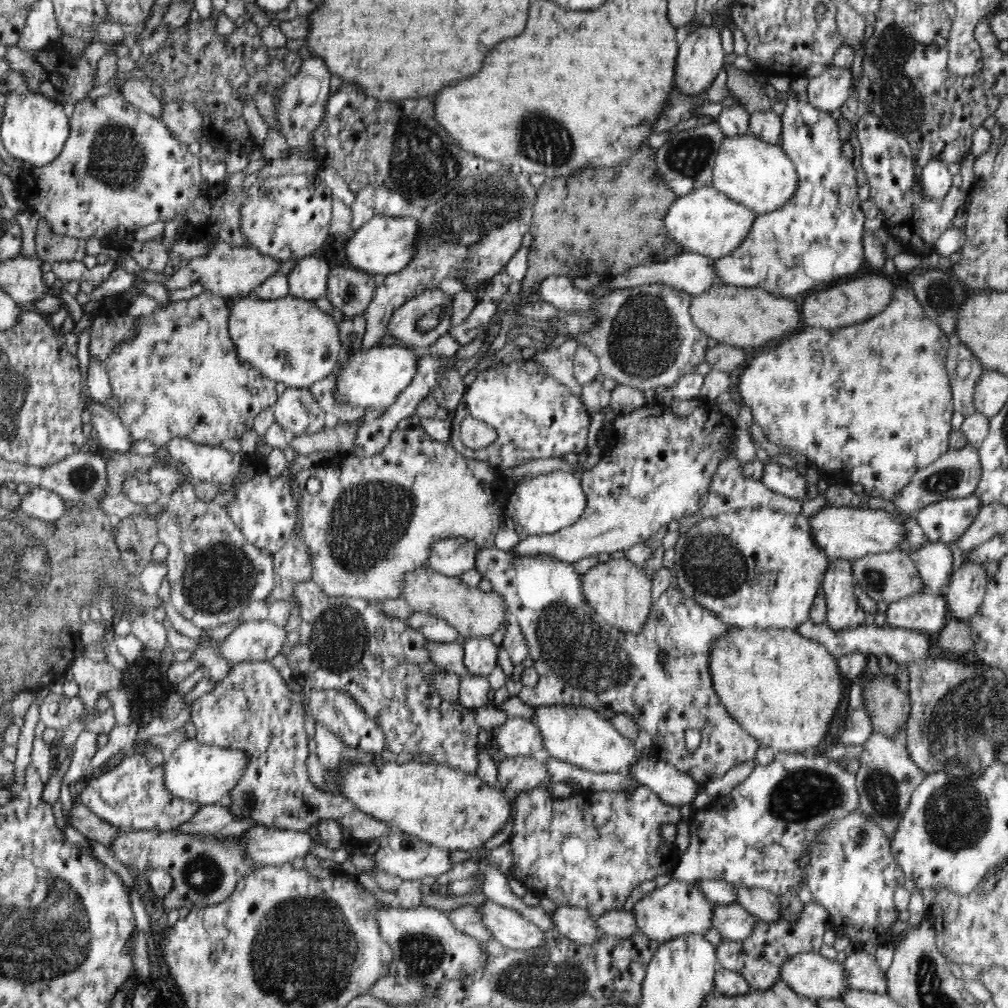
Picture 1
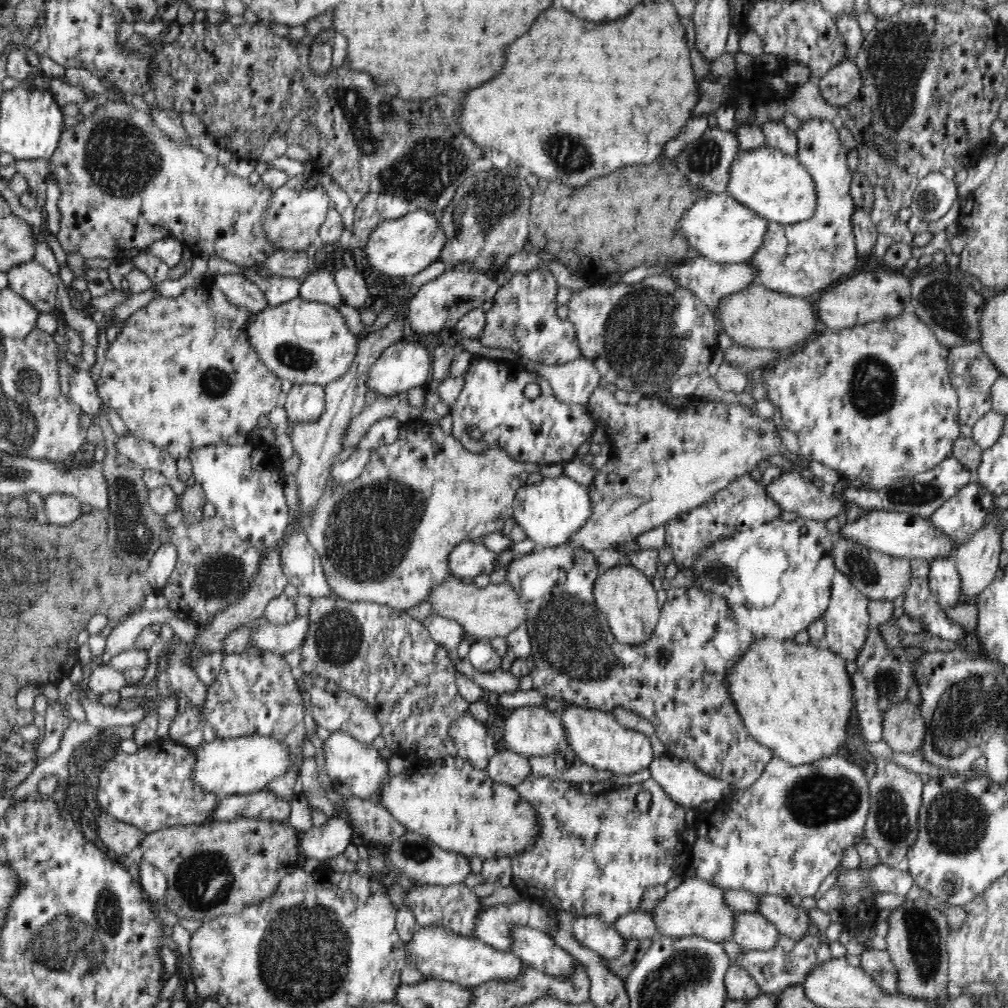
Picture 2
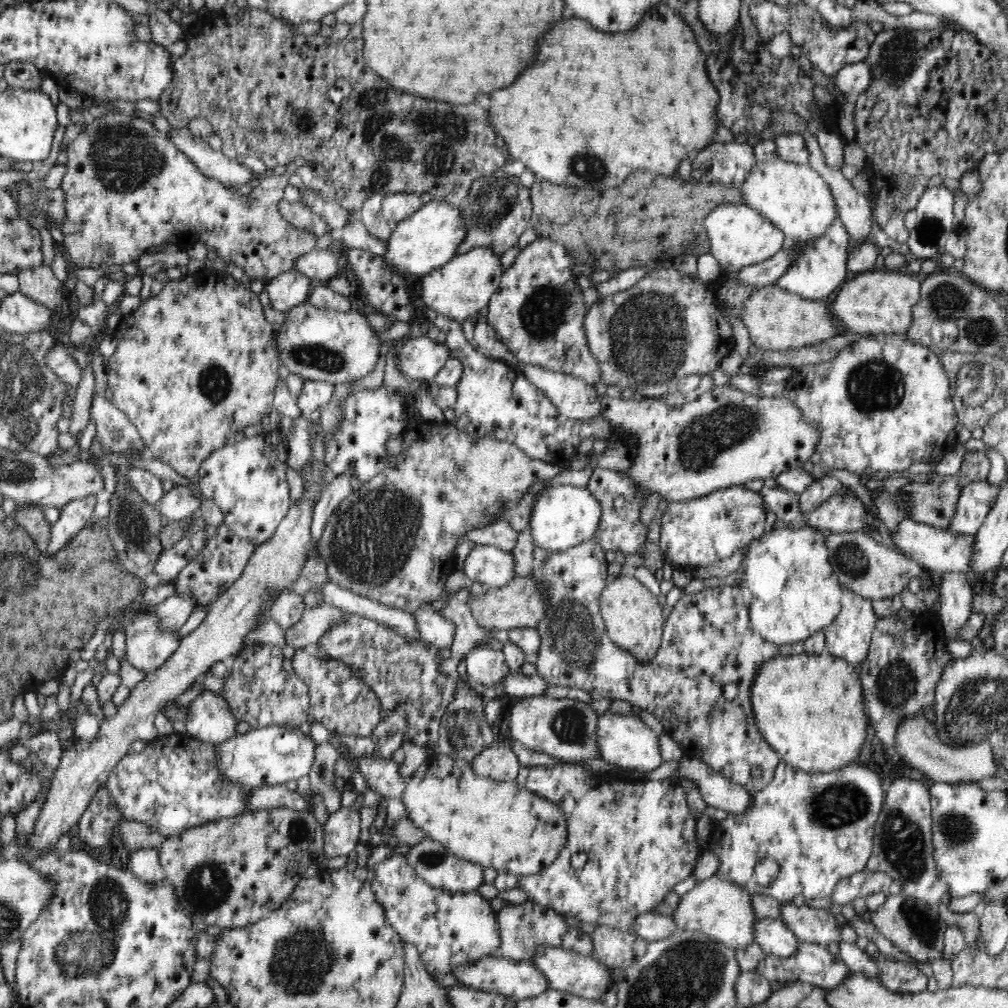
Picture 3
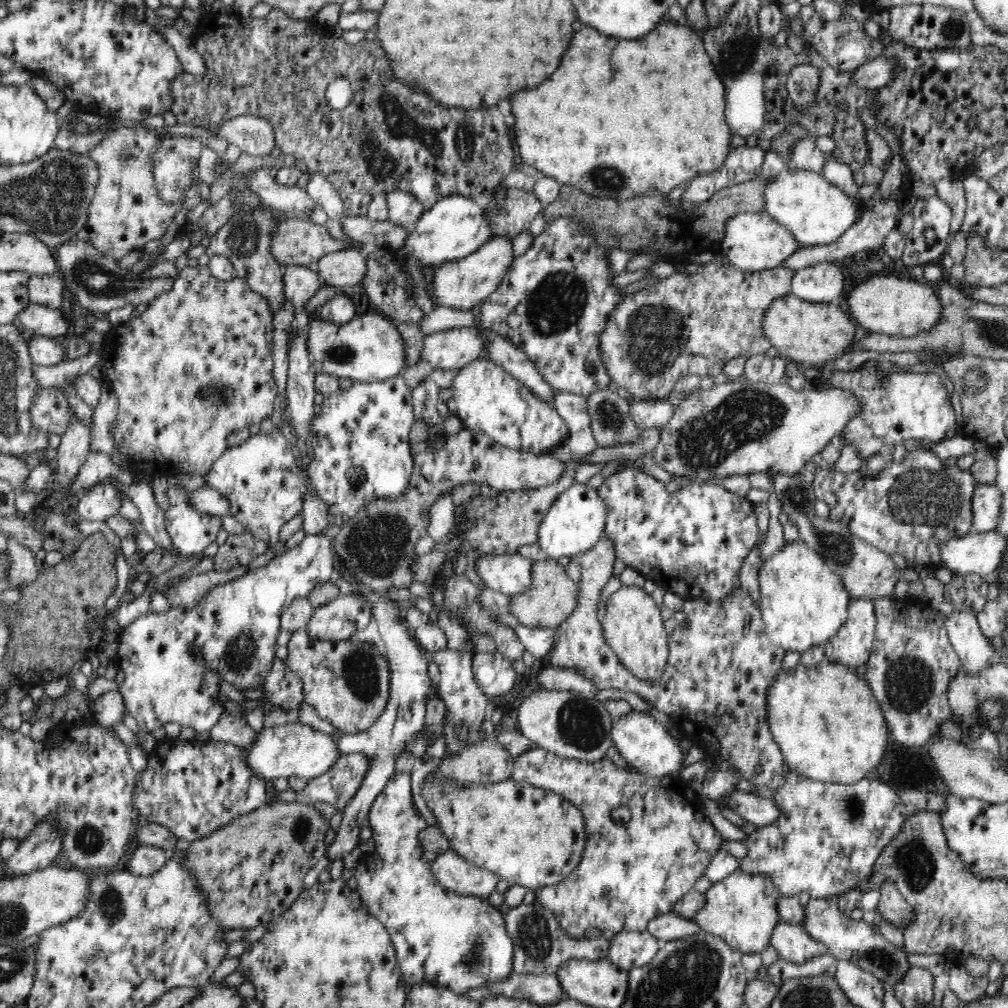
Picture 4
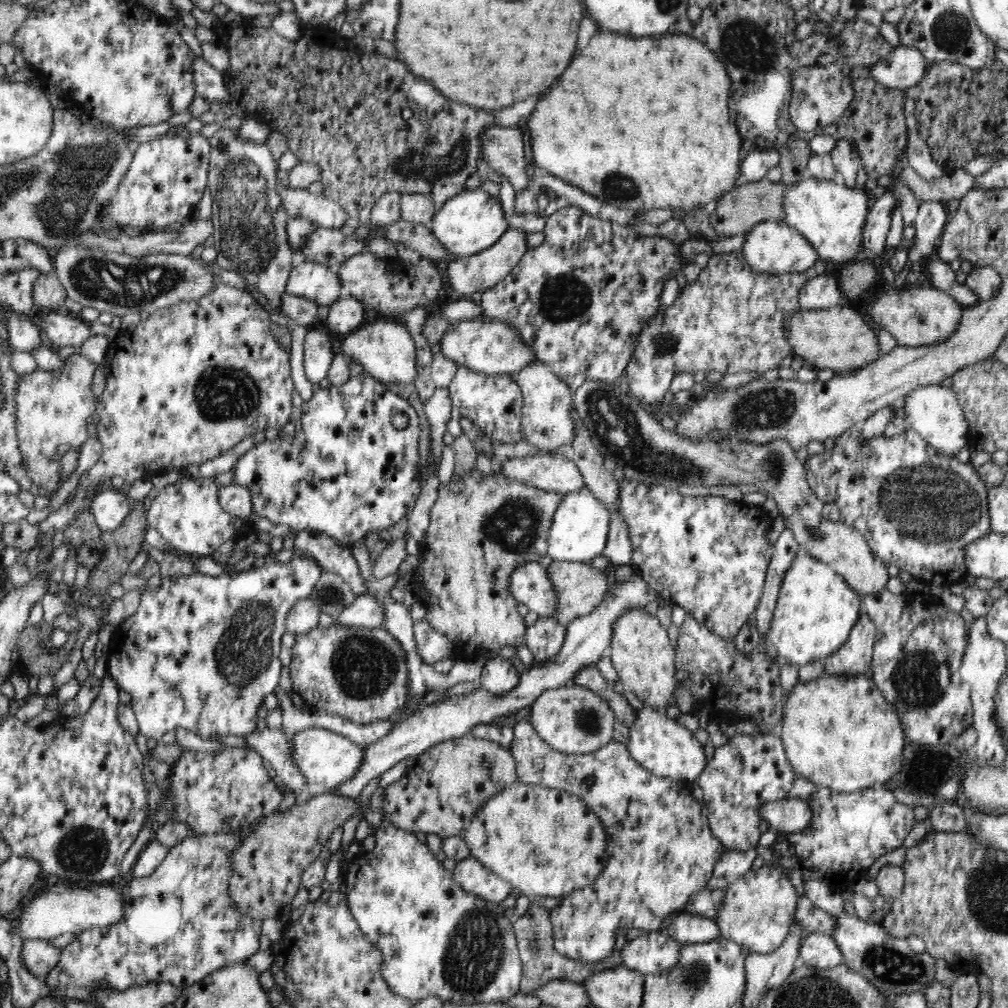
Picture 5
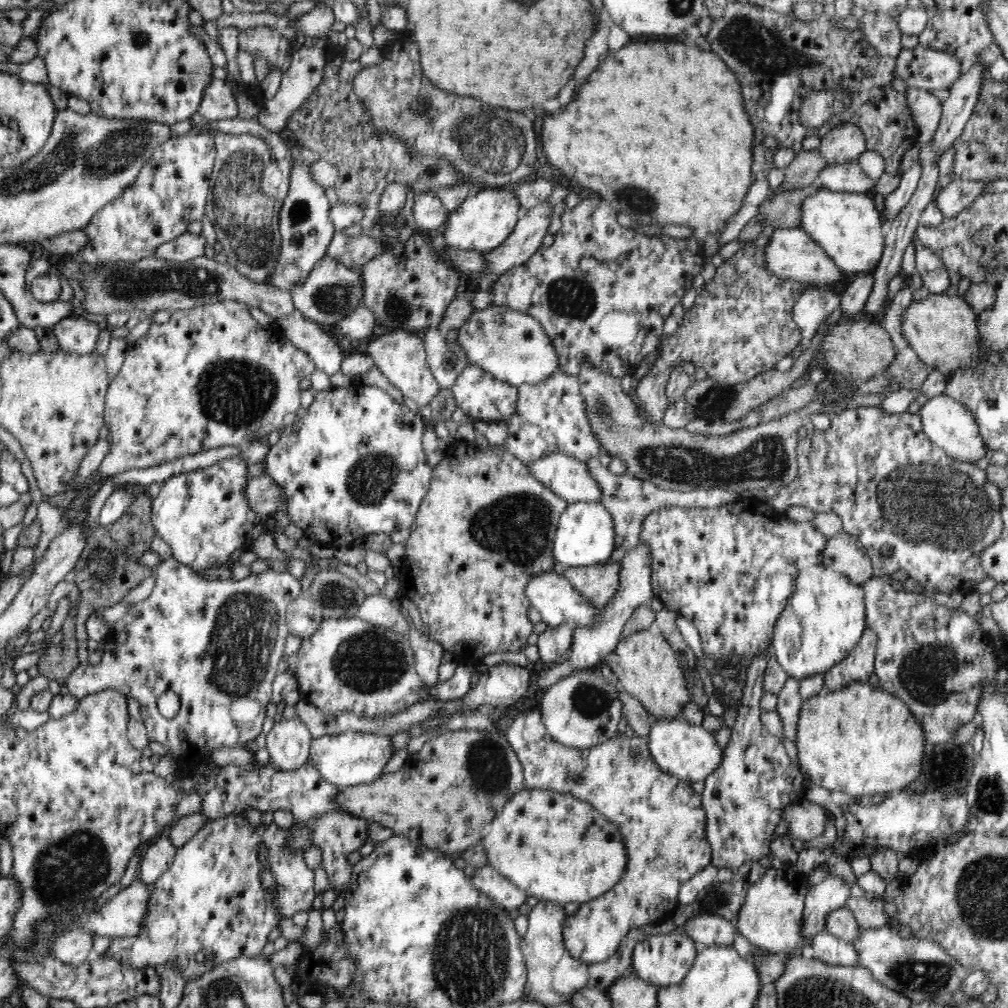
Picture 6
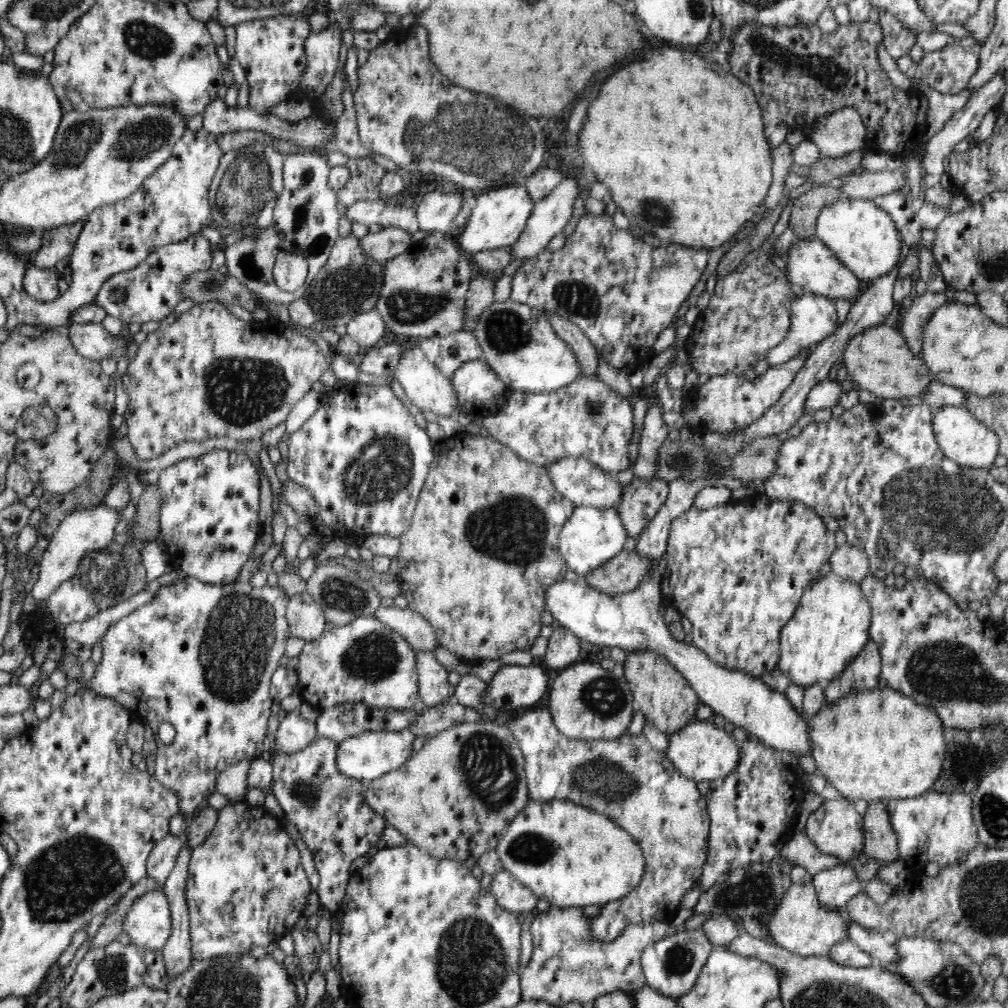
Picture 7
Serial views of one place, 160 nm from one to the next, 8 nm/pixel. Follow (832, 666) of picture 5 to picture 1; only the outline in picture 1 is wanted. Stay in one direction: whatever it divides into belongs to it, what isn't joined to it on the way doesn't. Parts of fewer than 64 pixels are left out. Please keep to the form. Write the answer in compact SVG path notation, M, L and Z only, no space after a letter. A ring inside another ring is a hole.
M834 559L823 573L822 590L825 592L827 621L834 629L858 628L864 625L865 610L854 595L851 561Z

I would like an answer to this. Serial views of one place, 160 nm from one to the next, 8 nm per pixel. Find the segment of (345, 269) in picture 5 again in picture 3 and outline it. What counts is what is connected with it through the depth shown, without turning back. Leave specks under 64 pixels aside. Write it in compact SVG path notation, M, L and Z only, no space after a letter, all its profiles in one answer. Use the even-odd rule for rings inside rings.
M312 250L312 252L306 252L304 256L296 257L291 268L298 271L299 274L306 275L315 283L327 282L342 272L345 262L345 253Z

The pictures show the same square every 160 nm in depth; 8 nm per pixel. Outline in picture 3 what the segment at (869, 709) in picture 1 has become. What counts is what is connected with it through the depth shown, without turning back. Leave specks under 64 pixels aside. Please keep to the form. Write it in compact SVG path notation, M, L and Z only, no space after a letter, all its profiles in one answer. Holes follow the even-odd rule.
M921 716L904 717L895 728L896 750L922 770L932 781L949 781L950 784L968 781L976 782L981 778L988 778L997 773L994 764L994 753L986 743L973 744L972 747L947 747L942 739L938 738L938 731L933 723Z

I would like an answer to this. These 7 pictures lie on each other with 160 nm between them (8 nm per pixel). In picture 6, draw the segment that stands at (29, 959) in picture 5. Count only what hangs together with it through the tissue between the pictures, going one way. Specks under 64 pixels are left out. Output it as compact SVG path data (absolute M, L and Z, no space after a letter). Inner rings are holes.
M82 930L58 936L51 950L53 956L69 965L78 965L86 960L93 947L93 940L89 934Z

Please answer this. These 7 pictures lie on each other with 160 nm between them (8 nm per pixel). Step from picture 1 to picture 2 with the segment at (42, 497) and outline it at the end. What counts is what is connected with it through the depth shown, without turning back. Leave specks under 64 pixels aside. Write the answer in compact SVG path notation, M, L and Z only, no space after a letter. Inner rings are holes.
M50 494L44 498L45 509L40 517L51 524L70 524L81 516L81 502L68 494Z

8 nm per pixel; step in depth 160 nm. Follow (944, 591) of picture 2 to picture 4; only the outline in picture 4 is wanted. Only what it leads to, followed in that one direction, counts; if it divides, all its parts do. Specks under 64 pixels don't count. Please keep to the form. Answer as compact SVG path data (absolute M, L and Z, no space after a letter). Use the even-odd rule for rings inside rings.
M955 608L953 613L946 615L944 627L966 673L980 672L1001 661L997 650L994 651L988 638L979 630L976 615L971 612Z

